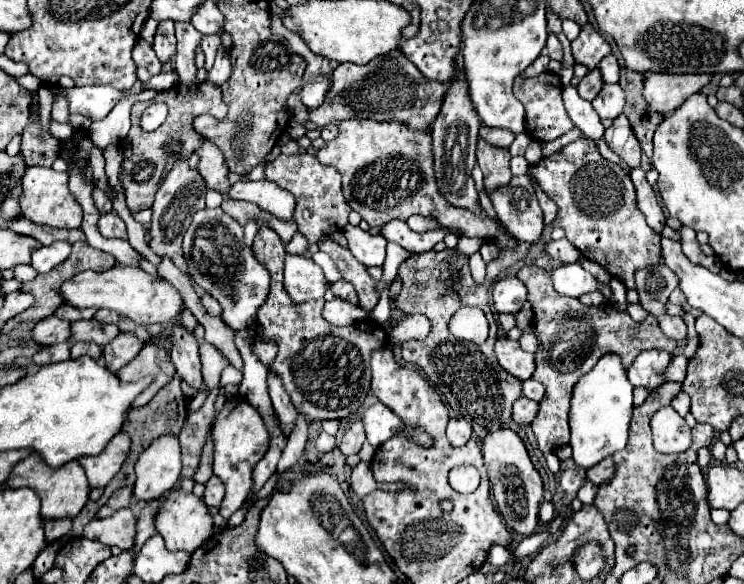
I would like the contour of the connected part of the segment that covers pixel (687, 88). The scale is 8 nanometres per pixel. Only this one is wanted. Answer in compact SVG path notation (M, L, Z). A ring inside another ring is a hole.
M651 72L645 78L645 88L643 96L645 102L655 110L661 112L663 116L671 114L677 106L681 106L691 94L699 92L711 76L705 74L661 74L661 72Z

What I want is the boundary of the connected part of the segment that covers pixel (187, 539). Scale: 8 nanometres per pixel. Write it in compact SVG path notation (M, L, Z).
M177 490L157 512L157 532L165 538L169 550L193 552L213 534L213 520L207 506L195 494L183 494Z

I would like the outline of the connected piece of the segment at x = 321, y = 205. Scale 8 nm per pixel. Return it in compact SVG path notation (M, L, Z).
M307 152L289 156L279 154L265 166L265 180L295 196L293 218L299 226L299 232L309 240L309 244L317 244L323 234L331 236L333 232L345 228L351 208L341 194L341 176L333 166L321 166L319 160Z

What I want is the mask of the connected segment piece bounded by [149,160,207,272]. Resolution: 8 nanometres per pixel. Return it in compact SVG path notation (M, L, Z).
M177 160L173 170L167 174L167 178L161 182L157 194L155 194L155 202L153 202L153 220L149 226L151 232L151 240L149 240L149 248L157 254L157 256L167 256L173 260L173 264L187 272L185 264L185 256L181 256L181 242L183 242L183 234L187 232L187 226L191 224L193 212L205 208L205 182L201 178L201 174L197 170L191 170L187 166L185 160Z

